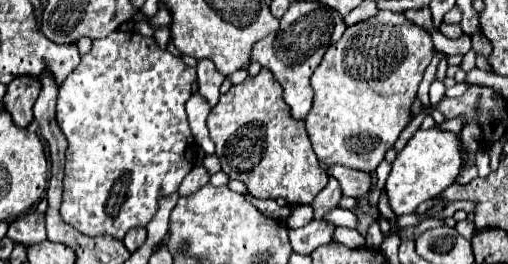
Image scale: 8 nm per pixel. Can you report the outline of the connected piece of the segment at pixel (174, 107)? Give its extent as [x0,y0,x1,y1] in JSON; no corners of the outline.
[57,32,197,240]

